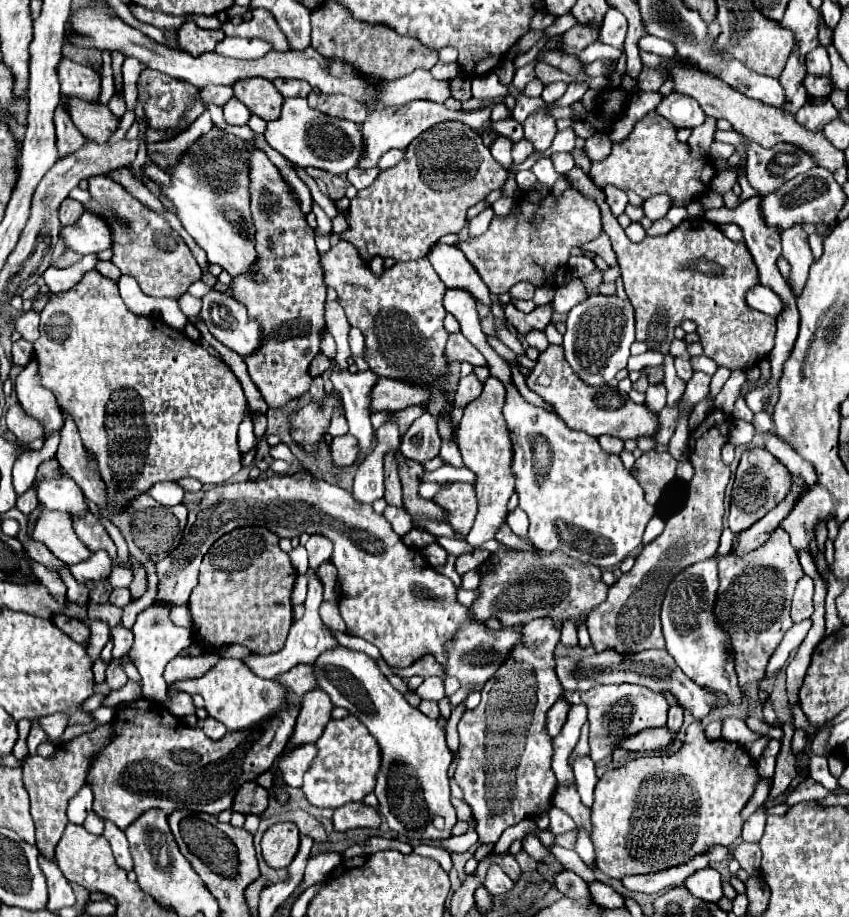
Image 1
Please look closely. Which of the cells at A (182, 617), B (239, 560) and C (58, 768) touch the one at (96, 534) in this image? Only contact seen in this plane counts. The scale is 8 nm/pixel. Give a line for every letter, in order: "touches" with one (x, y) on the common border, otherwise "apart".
A: apart
B: apart
C: apart

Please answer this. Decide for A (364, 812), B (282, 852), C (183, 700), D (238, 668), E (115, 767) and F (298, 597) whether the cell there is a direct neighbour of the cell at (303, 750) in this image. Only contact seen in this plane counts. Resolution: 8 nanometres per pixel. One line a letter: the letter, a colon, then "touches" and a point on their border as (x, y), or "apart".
A: apart
B: apart
C: apart
D: apart
E: touches (281, 753)
F: apart

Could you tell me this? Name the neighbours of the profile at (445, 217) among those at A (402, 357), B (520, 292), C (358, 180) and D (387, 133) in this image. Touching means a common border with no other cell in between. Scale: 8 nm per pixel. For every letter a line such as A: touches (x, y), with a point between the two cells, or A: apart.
A: touches (356, 248)
B: apart
C: touches (372, 183)
D: touches (443, 122)

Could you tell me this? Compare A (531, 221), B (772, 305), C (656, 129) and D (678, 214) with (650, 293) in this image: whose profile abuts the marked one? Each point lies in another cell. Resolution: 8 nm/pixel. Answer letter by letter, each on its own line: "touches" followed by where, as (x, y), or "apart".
A: touches (594, 201)
B: touches (755, 308)
C: touches (594, 182)
D: touches (681, 221)

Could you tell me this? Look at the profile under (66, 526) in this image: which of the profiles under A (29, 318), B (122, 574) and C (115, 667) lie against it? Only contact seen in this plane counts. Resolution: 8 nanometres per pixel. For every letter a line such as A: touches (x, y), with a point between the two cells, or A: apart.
A: apart
B: apart
C: apart

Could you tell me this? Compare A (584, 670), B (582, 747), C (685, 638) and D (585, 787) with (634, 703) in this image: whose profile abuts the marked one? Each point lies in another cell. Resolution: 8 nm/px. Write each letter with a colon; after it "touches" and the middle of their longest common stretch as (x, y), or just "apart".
A: touches (616, 684)
B: touches (588, 738)
C: apart
D: touches (592, 760)

